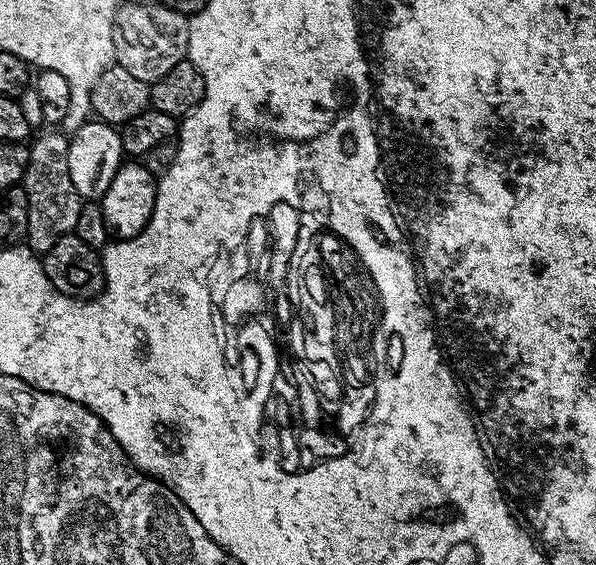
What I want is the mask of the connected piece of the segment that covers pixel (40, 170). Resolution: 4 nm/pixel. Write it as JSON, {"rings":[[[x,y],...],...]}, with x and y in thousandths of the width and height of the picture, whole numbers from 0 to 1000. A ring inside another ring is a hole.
{"rings":[[[72,230],[50,250],[49,294],[39,310],[35,331],[49,350],[49,393],[44,437],[60,450],[81,446],[96,421],[124,412],[129,379],[136,379],[141,356],[134,354],[116,317],[114,242],[99,230]]]}

